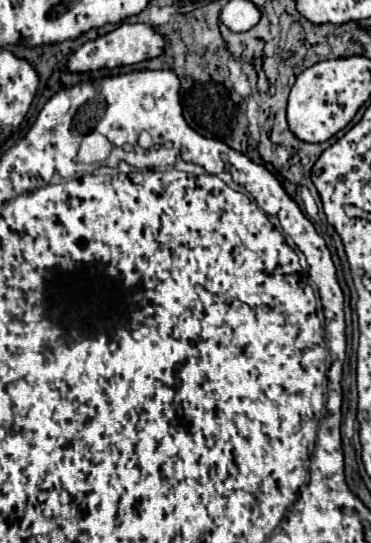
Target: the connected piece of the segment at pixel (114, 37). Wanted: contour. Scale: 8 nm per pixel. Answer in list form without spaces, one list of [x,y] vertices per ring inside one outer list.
[[[121,23],[117,29],[113,29],[111,33],[95,39],[95,41],[87,41],[83,43],[67,61],[67,69],[73,73],[85,73],[85,71],[95,71],[101,67],[121,67],[121,65],[133,65],[133,63],[141,63],[147,61],[151,57],[157,57],[165,51],[167,39],[157,33],[151,25],[145,23]]]

